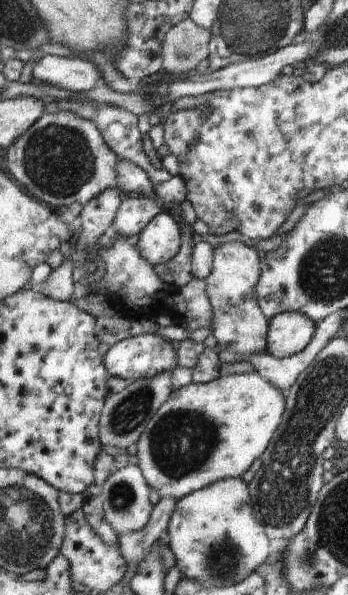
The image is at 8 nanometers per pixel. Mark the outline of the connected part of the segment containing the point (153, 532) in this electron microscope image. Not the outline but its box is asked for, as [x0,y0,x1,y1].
[117,497,176,566]

